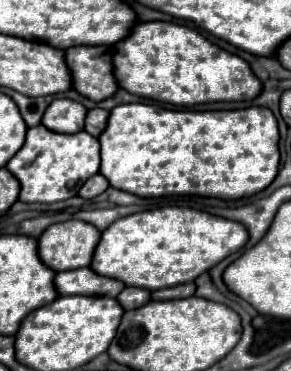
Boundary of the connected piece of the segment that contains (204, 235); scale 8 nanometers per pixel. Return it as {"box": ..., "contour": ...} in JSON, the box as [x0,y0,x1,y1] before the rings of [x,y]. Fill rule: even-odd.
{"box":[91,207,249,291],"contour":[[[161,207],[117,219],[101,233],[91,269],[105,277],[121,279],[125,285],[149,291],[195,281],[227,255],[237,253],[249,239],[241,223],[221,219],[191,207]]]}

